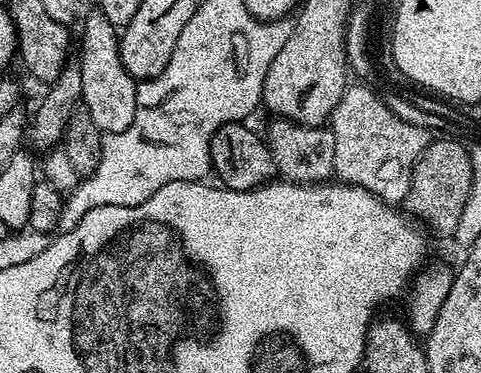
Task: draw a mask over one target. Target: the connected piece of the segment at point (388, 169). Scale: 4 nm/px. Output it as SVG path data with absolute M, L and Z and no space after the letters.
M362 82L356 84L355 88L354 85L347 87L346 93L340 98L333 116L328 121L329 127L334 129L336 138L334 176L343 184L355 184L368 190L372 195L380 197L387 204L397 205L406 199L408 186L412 182L412 170L420 154L429 146L432 139L431 133L425 128L400 118L390 109L385 99L381 100L373 92L373 87Z

